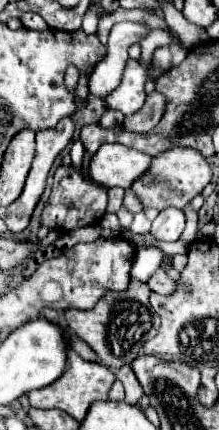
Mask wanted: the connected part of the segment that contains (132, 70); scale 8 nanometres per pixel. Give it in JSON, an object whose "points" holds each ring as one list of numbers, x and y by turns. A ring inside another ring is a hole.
{"points":[[129,59,121,85,105,101,107,107,117,109,123,115,137,113,145,103,145,81,147,81,145,67,135,59]]}

